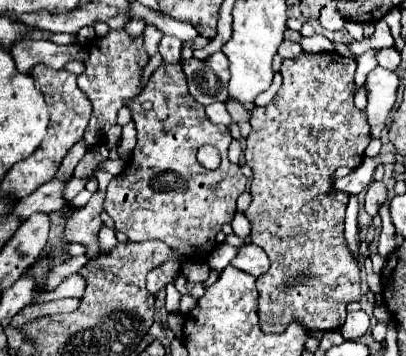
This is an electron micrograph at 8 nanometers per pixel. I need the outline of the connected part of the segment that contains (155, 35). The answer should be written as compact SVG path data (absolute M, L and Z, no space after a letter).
M147 25L147 27L145 27L143 37L145 37L145 51L149 53L149 57L153 57L153 55L157 53L157 45L159 45L159 41L161 41L163 33L161 33L161 31L157 31L153 25Z

